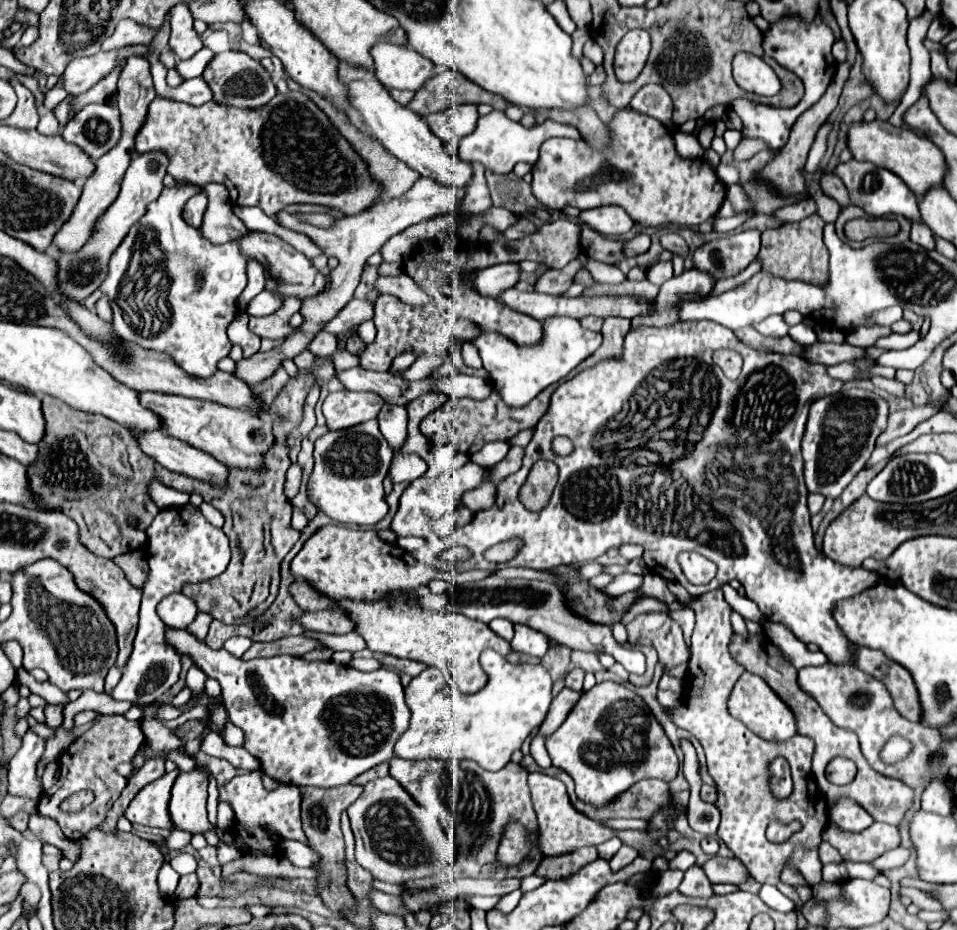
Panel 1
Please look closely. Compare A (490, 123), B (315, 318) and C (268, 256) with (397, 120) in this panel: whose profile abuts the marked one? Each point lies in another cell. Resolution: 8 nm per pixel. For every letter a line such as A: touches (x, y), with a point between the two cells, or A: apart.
A: touches (464, 160)
B: touches (442, 184)
C: apart

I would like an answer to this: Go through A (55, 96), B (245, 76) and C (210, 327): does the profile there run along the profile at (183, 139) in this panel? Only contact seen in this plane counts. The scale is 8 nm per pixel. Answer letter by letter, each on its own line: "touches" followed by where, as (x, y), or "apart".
A: apart
B: touches (241, 108)
C: touches (192, 183)

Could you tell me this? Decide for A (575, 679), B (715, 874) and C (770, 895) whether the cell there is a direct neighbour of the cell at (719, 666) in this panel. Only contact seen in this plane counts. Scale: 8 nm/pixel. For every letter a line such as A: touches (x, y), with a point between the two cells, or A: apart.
A: apart
B: touches (743, 864)
C: touches (780, 891)

